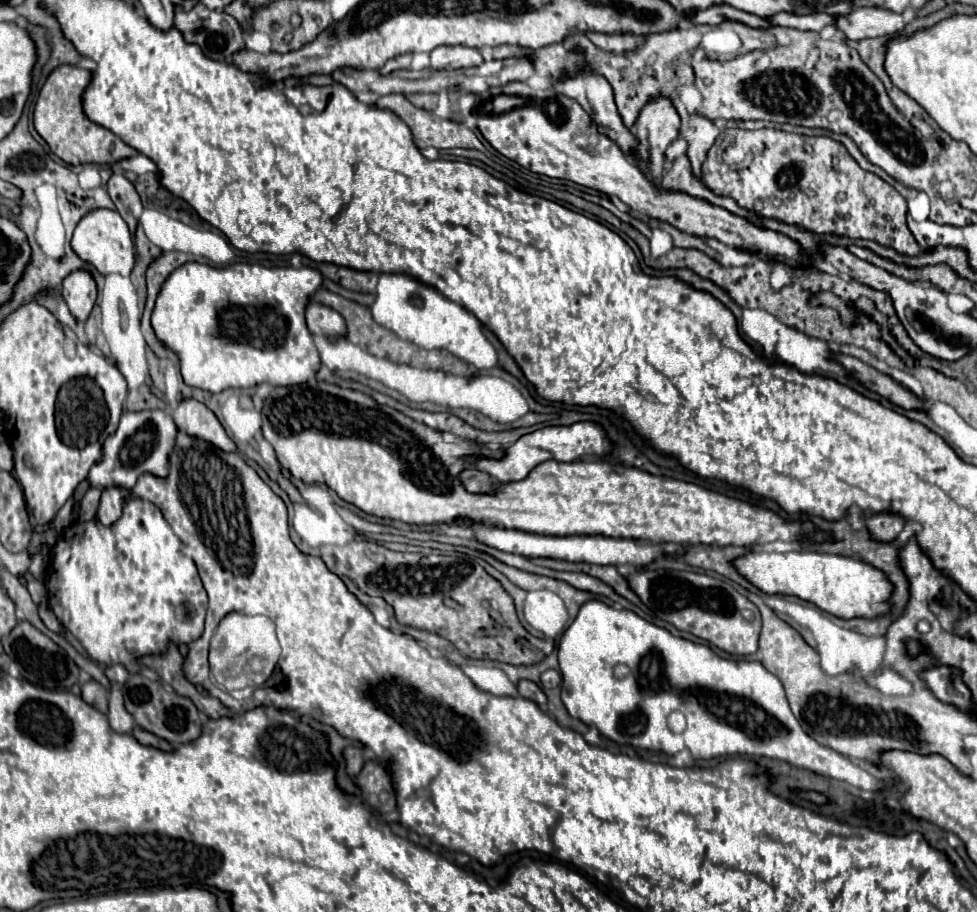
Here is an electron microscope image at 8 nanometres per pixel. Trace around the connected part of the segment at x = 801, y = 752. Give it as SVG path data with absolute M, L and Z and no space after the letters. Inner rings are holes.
M588 600L586 604L582 604L578 616L560 638L558 664L562 672L560 696L568 714L588 726L596 726L602 736L618 744L628 744L644 750L662 750L670 756L688 750L698 760L730 754L766 756L790 762L792 766L806 768L816 774L844 780L862 790L876 792L886 788L882 780L852 764L846 756L812 740L812 736L802 730L800 722L792 714L780 680L772 676L772 672L768 672L760 662L724 660L716 656L708 646L672 636L666 628L640 618L632 610L616 610L600 600ZM674 710L684 712L686 716L686 730L682 734L674 734L668 728L666 720Z

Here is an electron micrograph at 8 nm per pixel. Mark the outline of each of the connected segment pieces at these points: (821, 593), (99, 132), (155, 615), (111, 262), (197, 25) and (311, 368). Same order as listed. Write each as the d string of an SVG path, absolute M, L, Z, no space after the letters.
M777 540L752 548L748 554L734 560L734 566L744 578L766 594L792 594L840 618L874 618L890 610L890 580L880 570L854 558L801 550L794 542Z
M70 64L56 68L48 76L46 84L40 90L36 110L34 110L34 126L36 126L38 134L48 142L50 150L58 158L62 158L66 164L72 164L72 166L78 166L78 164L110 166L112 162L118 162L118 160L124 160L130 156L138 156L138 150L124 144L116 134L112 134L104 126L94 124L84 114L82 94L88 88L90 80L92 80L90 70L70 66Z
M132 500L124 506L124 514L122 518L112 524L110 528L108 526L102 526L100 522L96 520L90 520L90 522L74 522L70 528L64 530L64 534L60 536L58 544L54 546L54 552L52 552L52 564L48 568L48 578L46 578L46 590L48 590L48 604L52 608L52 612L56 614L56 618L60 620L60 624L64 628L68 628L68 632L80 642L80 646L88 652L88 656L100 664L124 664L130 672L138 672L140 664L136 662L138 656L146 656L146 654L160 654L166 650L166 644L172 640L174 644L180 644L180 642L192 642L196 640L202 630L204 630L204 614L206 614L206 606L208 606L208 596L204 592L204 586L200 582L200 576L198 576L198 570L196 570L196 564L190 556L186 556L184 552L184 544L180 542L180 538L172 532L172 528L168 526L168 522L164 520L162 512L152 504L152 502L146 502L146 500Z
M94 210L88 216L80 220L80 224L74 230L72 238L72 248L74 252L96 266L100 274L120 274L120 276L130 276L134 268L134 242L132 234L128 230L128 224L122 220L122 216L116 210Z
M196 4L190 12L184 12L182 8L176 8L174 26L182 32L182 36L184 36L186 42L200 46L202 52L210 60L230 62L232 54L236 54L236 52L240 52L240 50L246 48L246 40L244 40L242 26L236 22L236 18L232 18L230 14L226 14L222 10L210 10L210 8L202 6L202 4Z
M186 262L164 282L152 312L152 326L158 340L180 356L182 378L190 386L208 392L222 392L226 388L250 388L262 382L274 386L302 384L314 378L320 368L320 356L304 320L312 292L316 292L320 284L322 274L314 268L264 268L240 262L214 268L200 262Z

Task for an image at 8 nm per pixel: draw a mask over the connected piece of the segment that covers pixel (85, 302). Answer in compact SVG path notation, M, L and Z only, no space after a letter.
M76 270L62 280L62 298L78 320L86 320L96 302L96 282L90 272Z

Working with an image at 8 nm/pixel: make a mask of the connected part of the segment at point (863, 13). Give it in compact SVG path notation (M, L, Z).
M856 8L850 14L836 16L836 26L846 32L848 40L878 38L904 30L900 14L884 8Z

